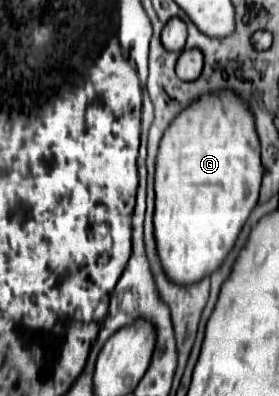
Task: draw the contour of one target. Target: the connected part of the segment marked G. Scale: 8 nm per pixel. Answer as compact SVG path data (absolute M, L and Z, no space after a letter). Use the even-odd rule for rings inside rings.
M219 90L205 94L169 124L161 138L155 162L155 238L161 264L175 284L201 280L221 266L257 204L261 176L263 166L259 158L255 118L249 104L235 92Z

